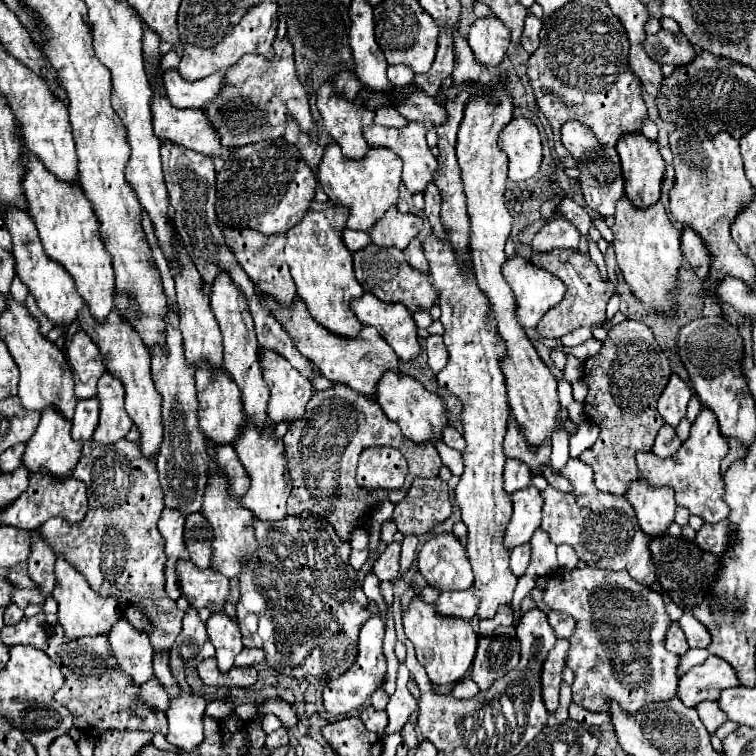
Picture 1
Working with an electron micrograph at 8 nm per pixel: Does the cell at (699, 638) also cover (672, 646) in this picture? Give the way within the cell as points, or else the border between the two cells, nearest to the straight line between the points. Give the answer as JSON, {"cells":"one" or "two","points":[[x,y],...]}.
{"cells":"two","points":[[678,622],[679,626],[681,627],[681,630],[683,630],[684,635],[686,636],[690,649]]}

